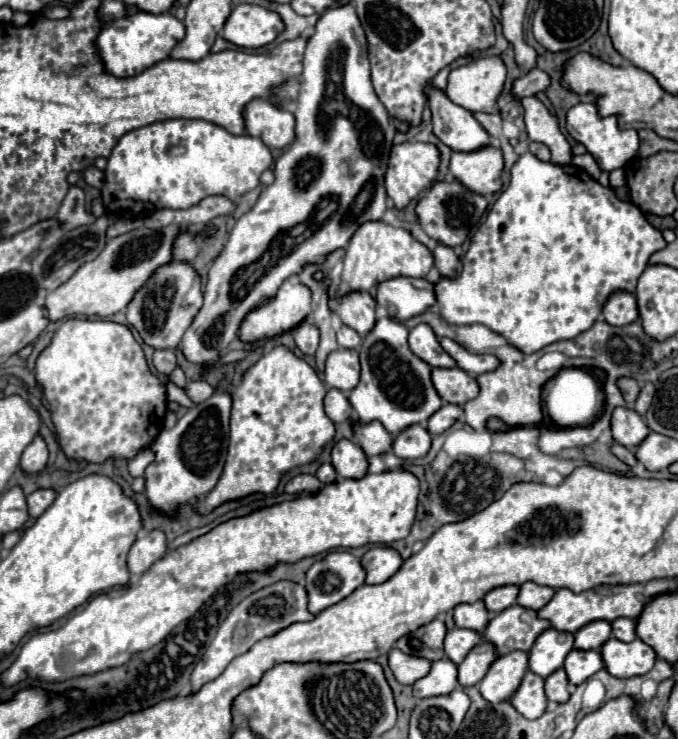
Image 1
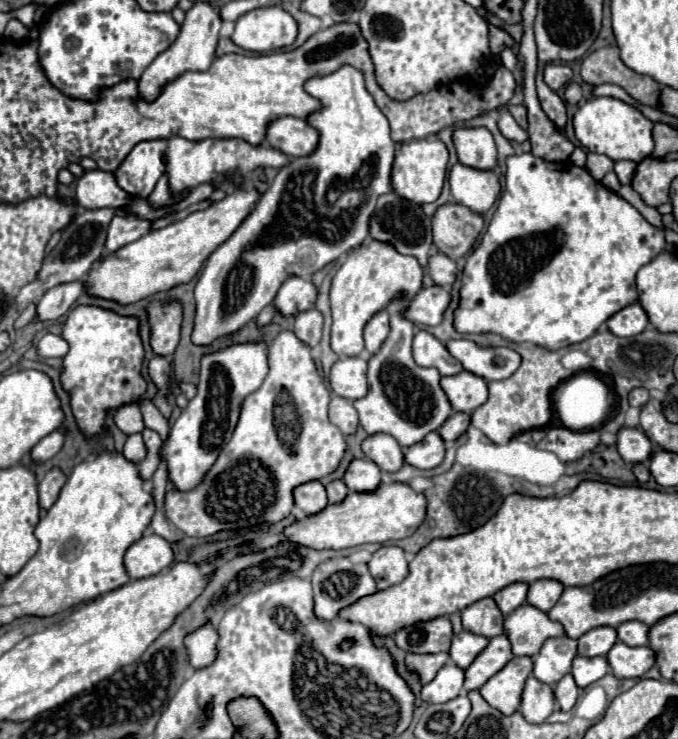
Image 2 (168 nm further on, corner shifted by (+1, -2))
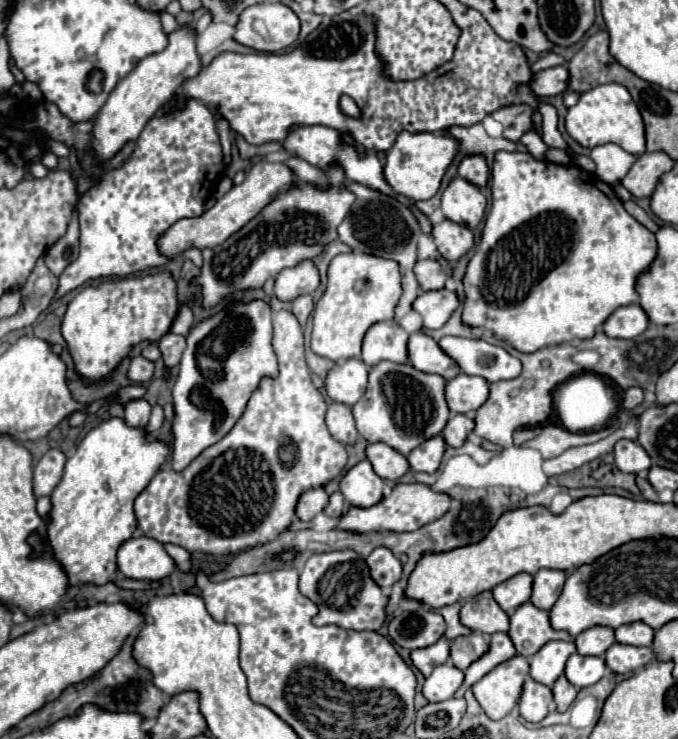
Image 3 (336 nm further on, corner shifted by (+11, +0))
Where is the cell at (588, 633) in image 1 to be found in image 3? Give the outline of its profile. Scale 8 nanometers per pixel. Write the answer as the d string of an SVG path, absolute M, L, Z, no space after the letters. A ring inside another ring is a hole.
M591 627L575 637L577 653L603 655L615 643L615 631L609 627Z

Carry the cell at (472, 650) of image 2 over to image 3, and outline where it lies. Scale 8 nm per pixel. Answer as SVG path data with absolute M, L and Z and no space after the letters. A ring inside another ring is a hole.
M471 633L471 635L463 635L457 637L451 643L451 659L453 665L461 671L465 671L473 661L477 661L479 657L483 657L489 649L489 641L485 639L483 633Z

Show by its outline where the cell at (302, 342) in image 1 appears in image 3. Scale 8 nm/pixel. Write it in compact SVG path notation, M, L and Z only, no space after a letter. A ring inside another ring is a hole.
M301 295L301 297L293 299L293 313L301 325L307 323L311 311L313 311L313 297L311 295Z

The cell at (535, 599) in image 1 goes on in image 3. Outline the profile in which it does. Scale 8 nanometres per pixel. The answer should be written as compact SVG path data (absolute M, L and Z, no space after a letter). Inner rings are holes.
M541 569L539 573L535 573L531 603L537 605L539 609L551 609L561 595L561 589L565 585L565 575L567 575L565 571L557 569Z

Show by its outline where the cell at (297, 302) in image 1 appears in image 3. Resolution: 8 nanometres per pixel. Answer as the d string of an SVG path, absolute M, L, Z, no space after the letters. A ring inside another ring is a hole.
M301 261L295 267L283 269L275 281L275 295L281 301L291 301L299 295L313 293L319 287L319 271L313 261Z

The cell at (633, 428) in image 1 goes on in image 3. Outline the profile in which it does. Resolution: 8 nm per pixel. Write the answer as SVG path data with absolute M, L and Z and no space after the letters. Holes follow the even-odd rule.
M621 439L615 445L615 465L623 471L623 473L641 473L641 471L649 471L651 469L651 459L645 453L645 449L641 449L641 445L637 445L637 441L627 441Z

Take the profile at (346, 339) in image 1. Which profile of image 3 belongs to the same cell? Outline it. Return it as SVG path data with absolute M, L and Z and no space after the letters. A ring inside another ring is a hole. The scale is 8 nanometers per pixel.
M367 253L337 255L329 265L327 291L315 305L311 351L331 361L345 361L361 355L361 343L367 329L379 321L391 321L401 297L399 265Z

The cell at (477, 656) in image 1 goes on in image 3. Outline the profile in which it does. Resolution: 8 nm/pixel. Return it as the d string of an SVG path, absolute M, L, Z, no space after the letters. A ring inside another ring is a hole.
M495 633L491 643L489 643L489 651L477 659L467 671L465 671L465 681L463 681L463 687L457 691L457 697L463 697L463 693L473 685L477 683L483 675L487 675L491 669L495 669L499 663L507 661L507 659L513 659L517 655L515 651L515 645L511 641L511 637L507 633Z

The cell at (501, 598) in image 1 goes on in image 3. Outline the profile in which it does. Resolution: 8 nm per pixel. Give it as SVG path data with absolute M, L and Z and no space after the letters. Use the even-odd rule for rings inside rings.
M519 573L493 589L495 601L505 611L513 611L519 605L527 603L531 599L531 593L533 593L533 575L529 573Z

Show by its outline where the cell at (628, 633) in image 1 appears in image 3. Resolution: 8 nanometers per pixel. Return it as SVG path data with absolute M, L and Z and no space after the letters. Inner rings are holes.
M637 621L637 623L629 623L629 625L621 625L617 631L615 631L615 639L617 643L625 643L625 645L645 645L645 647L651 647L653 645L653 637L655 637L655 631Z

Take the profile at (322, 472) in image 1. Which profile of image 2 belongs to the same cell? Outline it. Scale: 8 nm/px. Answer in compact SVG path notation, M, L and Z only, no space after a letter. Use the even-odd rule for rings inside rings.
M333 479L325 489L327 489L329 503L339 503L339 501L343 501L345 495L347 495L347 487L345 487L345 483L343 483L341 479Z

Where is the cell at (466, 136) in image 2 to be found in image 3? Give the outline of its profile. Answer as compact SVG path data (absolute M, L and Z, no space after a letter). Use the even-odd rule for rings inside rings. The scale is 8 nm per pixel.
M483 155L465 157L459 163L459 175L477 187L485 187L487 179L489 179L489 169L485 163L485 157Z

